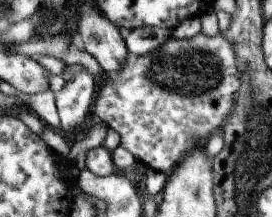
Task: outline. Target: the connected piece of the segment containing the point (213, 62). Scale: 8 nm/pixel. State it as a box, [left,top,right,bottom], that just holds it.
[93,31,240,174]

